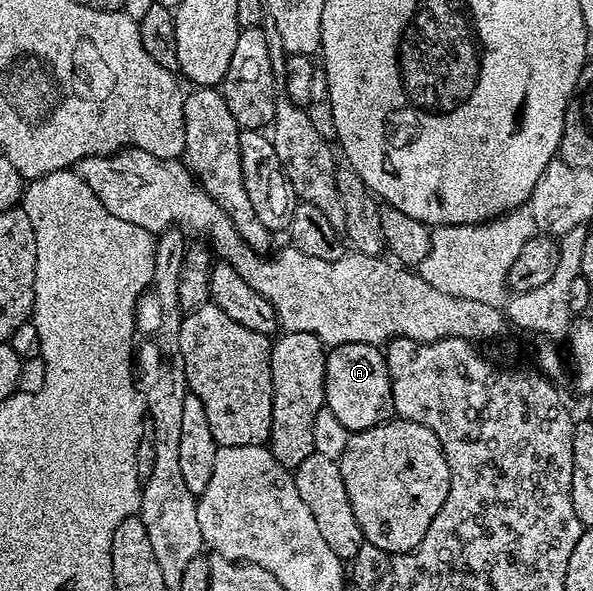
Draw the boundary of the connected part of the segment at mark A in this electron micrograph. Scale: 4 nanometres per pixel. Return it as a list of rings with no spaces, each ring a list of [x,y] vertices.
[[[348,342],[326,353],[325,406],[351,432],[382,426],[394,417],[389,369],[381,346]]]

